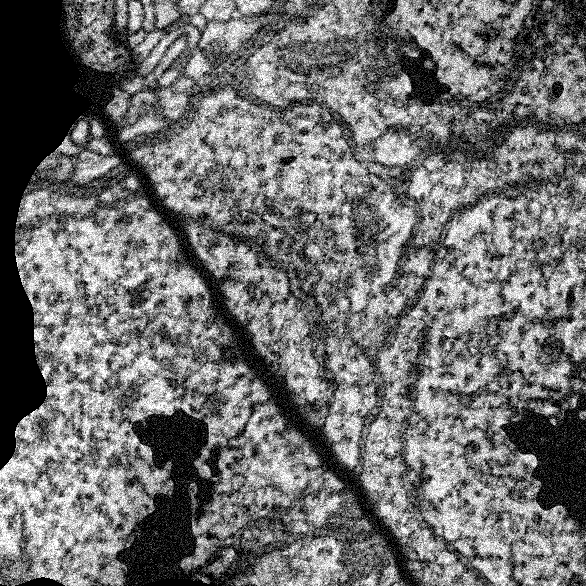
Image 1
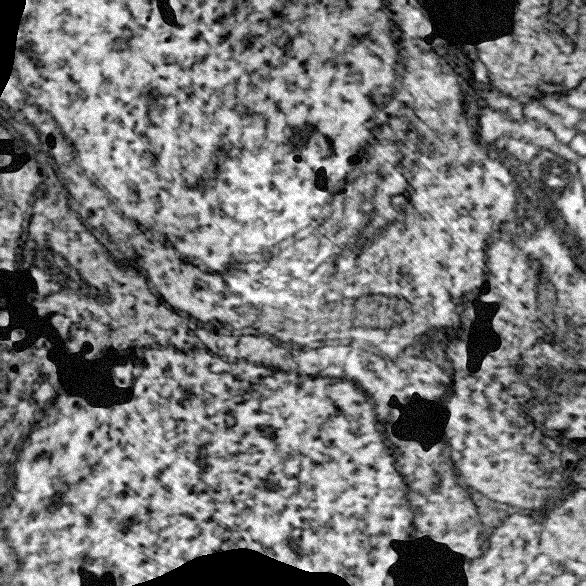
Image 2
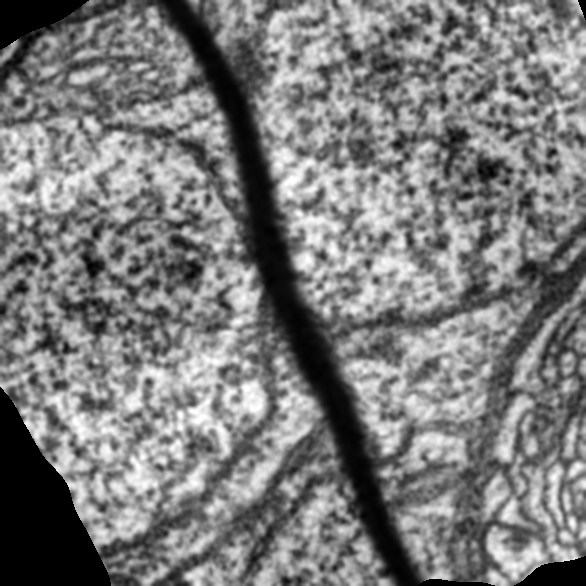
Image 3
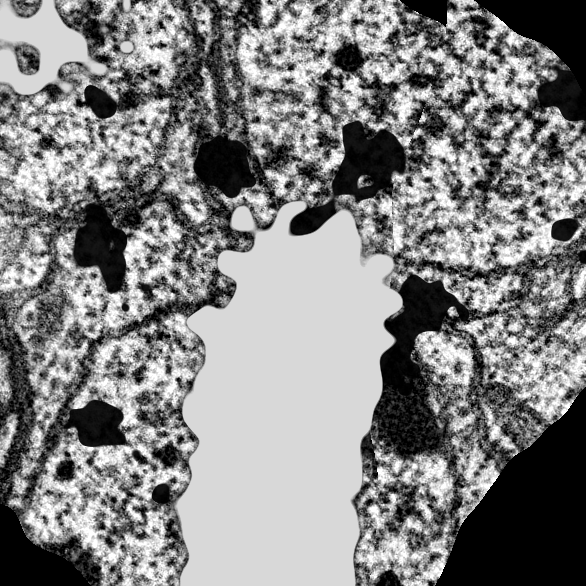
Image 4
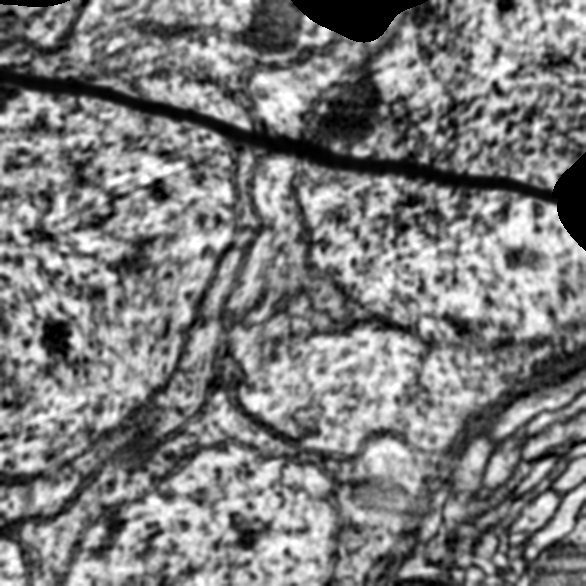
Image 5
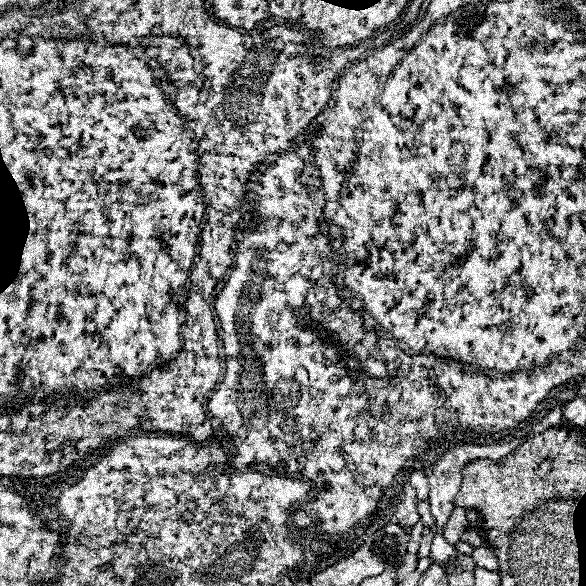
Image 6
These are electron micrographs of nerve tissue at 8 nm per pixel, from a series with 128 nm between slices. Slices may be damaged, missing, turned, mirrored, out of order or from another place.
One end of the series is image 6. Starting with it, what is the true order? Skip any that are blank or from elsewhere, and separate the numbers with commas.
6, 2, 1, 3, 5, 4

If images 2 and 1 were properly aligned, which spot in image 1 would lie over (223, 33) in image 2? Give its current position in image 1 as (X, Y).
(149, 364)

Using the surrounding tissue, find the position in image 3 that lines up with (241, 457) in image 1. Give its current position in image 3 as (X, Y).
(306, 90)

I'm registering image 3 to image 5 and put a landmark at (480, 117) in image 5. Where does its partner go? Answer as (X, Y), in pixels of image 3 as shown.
(406, 60)

